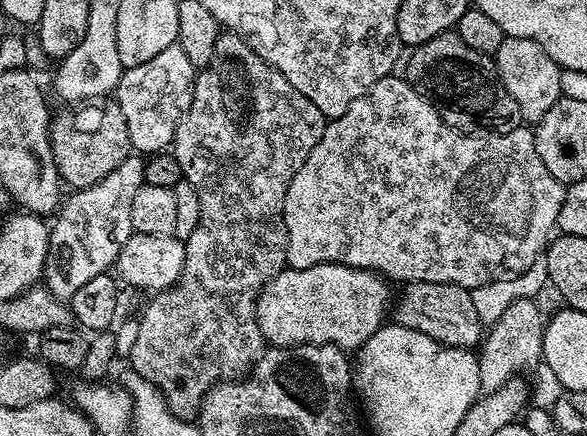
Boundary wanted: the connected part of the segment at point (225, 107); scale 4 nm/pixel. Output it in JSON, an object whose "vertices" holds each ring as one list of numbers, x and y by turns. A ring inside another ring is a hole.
{"vertices":[[241,36,218,37,214,45,214,55,210,57,210,63,195,73,194,95,186,117,179,120,178,126,174,130,172,153,180,164,183,179,192,184,192,188,200,200,200,224,196,224,196,232,192,232,192,236,185,239,186,259,182,274,176,280,176,284,169,286,166,290,157,291,151,297,154,299,143,308,142,314,140,313,138,318,140,336,136,336,136,344,132,344,132,352,128,359,129,369,144,376,144,380,148,380,148,384,152,384,162,393,168,408,177,418,197,419,198,409,202,407,207,390,211,390,218,382,241,380,253,371,254,364,258,361,258,355,264,349,260,324,254,319,258,292,265,288,281,270,287,269,286,225,282,219,284,196,288,192,288,184,292,184,292,176,296,176,296,172,300,172,304,160,308,160,308,152,312,152,312,148,316,148,316,144,322,138,327,121,327,118,320,112,320,108,316,108,316,104,312,104,312,100,308,100,308,96,304,96,304,92,292,88,292,84,288,84,288,80,284,80,284,76,280,72,271,68,250,47,250,43]]}

